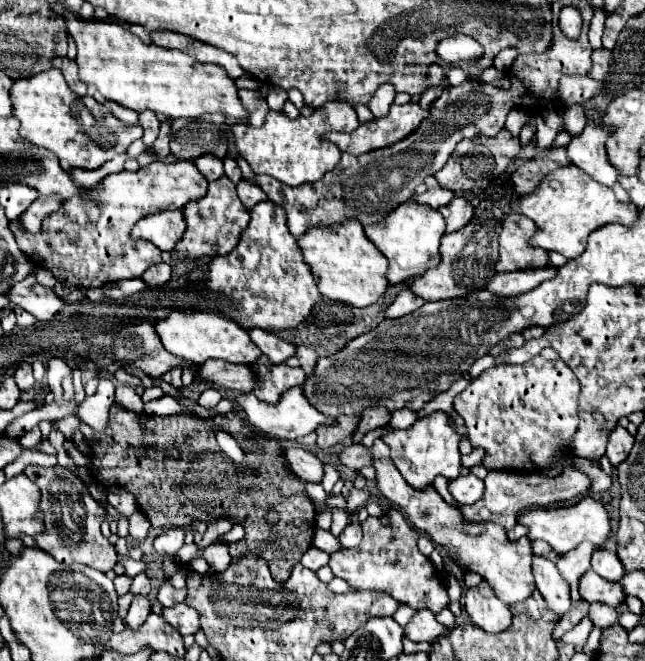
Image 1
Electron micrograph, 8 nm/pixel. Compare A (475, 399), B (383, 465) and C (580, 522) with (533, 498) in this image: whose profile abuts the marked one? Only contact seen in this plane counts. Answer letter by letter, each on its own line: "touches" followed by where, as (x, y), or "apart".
A: touches (515, 471)
B: touches (479, 522)
C: touches (526, 510)

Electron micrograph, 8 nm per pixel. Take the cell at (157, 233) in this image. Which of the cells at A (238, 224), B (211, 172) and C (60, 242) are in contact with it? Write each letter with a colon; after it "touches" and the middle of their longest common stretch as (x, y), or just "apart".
A: touches (183, 229)
B: apart
C: touches (142, 218)

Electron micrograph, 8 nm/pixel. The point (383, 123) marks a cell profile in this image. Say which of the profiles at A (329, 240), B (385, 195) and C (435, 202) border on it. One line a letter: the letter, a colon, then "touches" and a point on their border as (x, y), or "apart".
A: apart
B: touches (392, 144)
C: apart

